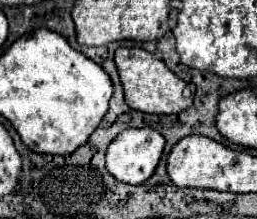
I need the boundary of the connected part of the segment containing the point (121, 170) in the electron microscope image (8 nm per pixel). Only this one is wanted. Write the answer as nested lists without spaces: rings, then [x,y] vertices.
[[[151,127],[119,133],[107,149],[107,171],[123,183],[141,185],[147,181],[165,147],[165,139]]]

